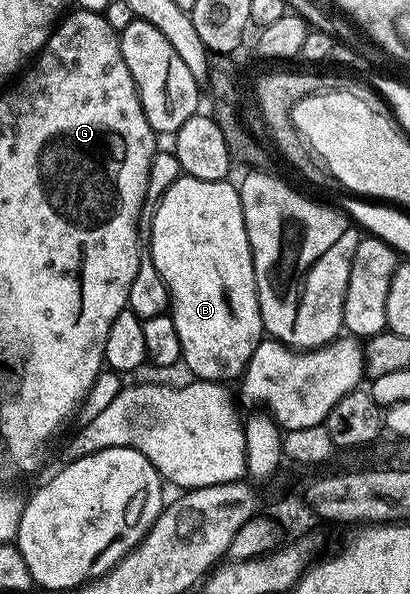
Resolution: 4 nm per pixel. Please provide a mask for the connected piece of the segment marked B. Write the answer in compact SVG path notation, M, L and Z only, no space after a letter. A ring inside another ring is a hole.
M187 175L177 177L176 182L170 186L159 201L155 202L152 213L152 254L150 260L152 265L160 273L160 278L166 283L168 288L168 300L170 302L170 316L174 327L178 331L180 340L180 355L183 364L188 364L188 369L192 372L193 378L201 381L213 381L227 383L226 381L239 378L244 372L244 368L250 363L254 351L258 348L262 338L265 336L262 315L258 307L258 291L256 290L256 276L254 275L254 263L252 262L252 252L250 243L246 235L244 226L244 216L242 215L242 203L240 202L240 190L235 184L231 185L231 180L207 181L206 179L194 179Z

